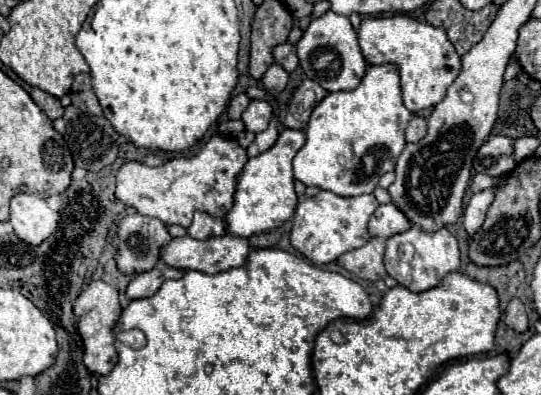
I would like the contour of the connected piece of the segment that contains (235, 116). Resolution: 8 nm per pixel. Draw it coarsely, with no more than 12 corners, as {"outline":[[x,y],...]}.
{"outline":[[238,94],[228,104],[228,118],[240,120],[250,98]]}

